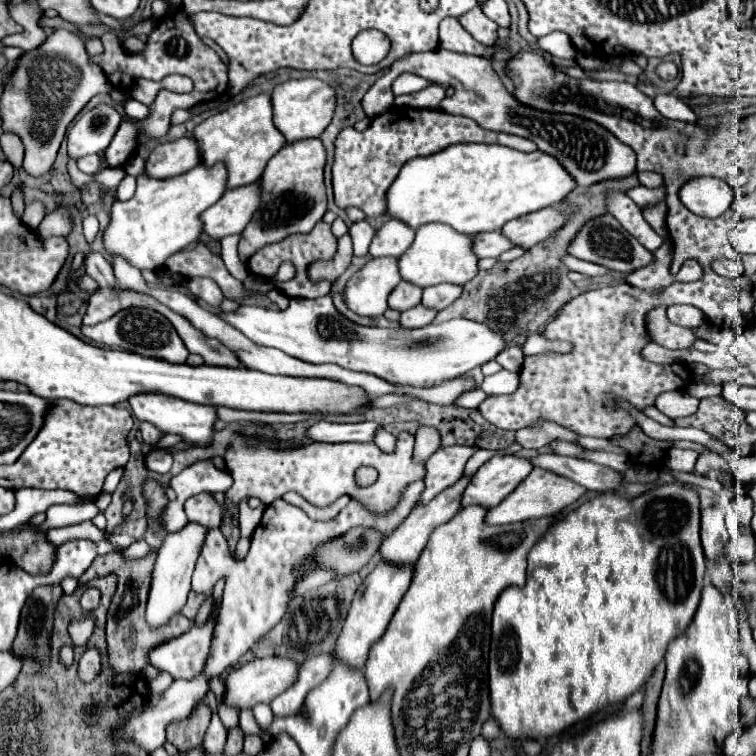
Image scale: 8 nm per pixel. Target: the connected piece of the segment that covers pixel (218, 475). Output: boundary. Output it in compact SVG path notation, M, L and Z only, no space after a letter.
M201 460L187 466L181 474L171 478L169 488L175 490L177 498L189 498L199 492L225 492L233 484L233 478L227 472L219 472L211 462Z

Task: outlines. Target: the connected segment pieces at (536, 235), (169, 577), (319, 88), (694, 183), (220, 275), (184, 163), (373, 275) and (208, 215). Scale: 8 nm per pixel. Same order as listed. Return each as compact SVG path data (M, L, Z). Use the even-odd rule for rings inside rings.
M551 206L543 208L531 214L525 214L521 218L509 220L503 226L503 234L519 248L531 248L545 240L549 234L557 232L567 222L569 206Z
M189 522L183 530L175 534L167 534L163 540L163 546L157 552L153 576L151 576L151 588L149 588L149 598L147 598L147 624L151 628L161 628L169 624L169 620L181 612L181 608L187 602L187 594L191 590L191 574L199 556L199 546L203 544L207 534L207 528L195 522Z
M317 78L289 80L289 82L275 86L271 94L271 104L273 104L273 124L285 136L287 144L291 144L295 140L307 140L307 138L321 136L321 132L329 126L331 116L333 116L335 92L329 84Z
M695 176L681 186L679 198L694 214L717 218L731 206L733 188L713 176Z
M201 242L193 250L177 252L173 256L169 256L165 268L169 272L181 274L185 278L195 278L195 276L211 278L221 286L225 298L235 298L239 294L245 294L243 284L229 274L221 256L211 254L211 250Z
M179 138L173 142L157 144L147 158L145 172L149 178L165 180L181 176L201 162L199 150L193 138Z
M373 258L349 278L343 300L355 314L377 318L387 310L387 296L399 282L397 260Z
M259 184L227 190L211 208L201 214L201 234L221 240L231 234L241 234L251 220L255 208L259 208Z

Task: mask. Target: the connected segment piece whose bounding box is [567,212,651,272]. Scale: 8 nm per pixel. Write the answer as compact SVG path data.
M609 212L591 218L591 220L575 234L575 238L569 242L567 252L569 252L571 256L575 256L575 258L581 258L581 260L587 260L587 262L595 262L595 264L607 266L607 268L617 270L617 272L633 272L635 268L641 268L643 264L649 264L649 262L651 262L651 252L645 250L645 248L637 242L637 238L633 238L633 236L617 222L617 218L611 216Z

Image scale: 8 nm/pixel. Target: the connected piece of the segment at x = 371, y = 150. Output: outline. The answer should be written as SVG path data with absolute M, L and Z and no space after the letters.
M391 108L387 114L381 114L371 120L369 128L365 132L357 132L353 128L343 128L335 140L335 160L333 160L333 192L335 192L335 204L339 208L347 206L357 206L365 212L367 218L371 216L381 216L385 212L385 192L397 178L401 166L415 158L415 156L427 156L435 154L451 144L459 142L487 142L487 144L503 144L521 152L535 152L537 146L531 140L523 137L511 136L511 134L499 134L493 130L485 130L475 124L475 120L457 116L457 114L447 114L439 110L413 110L413 108Z

